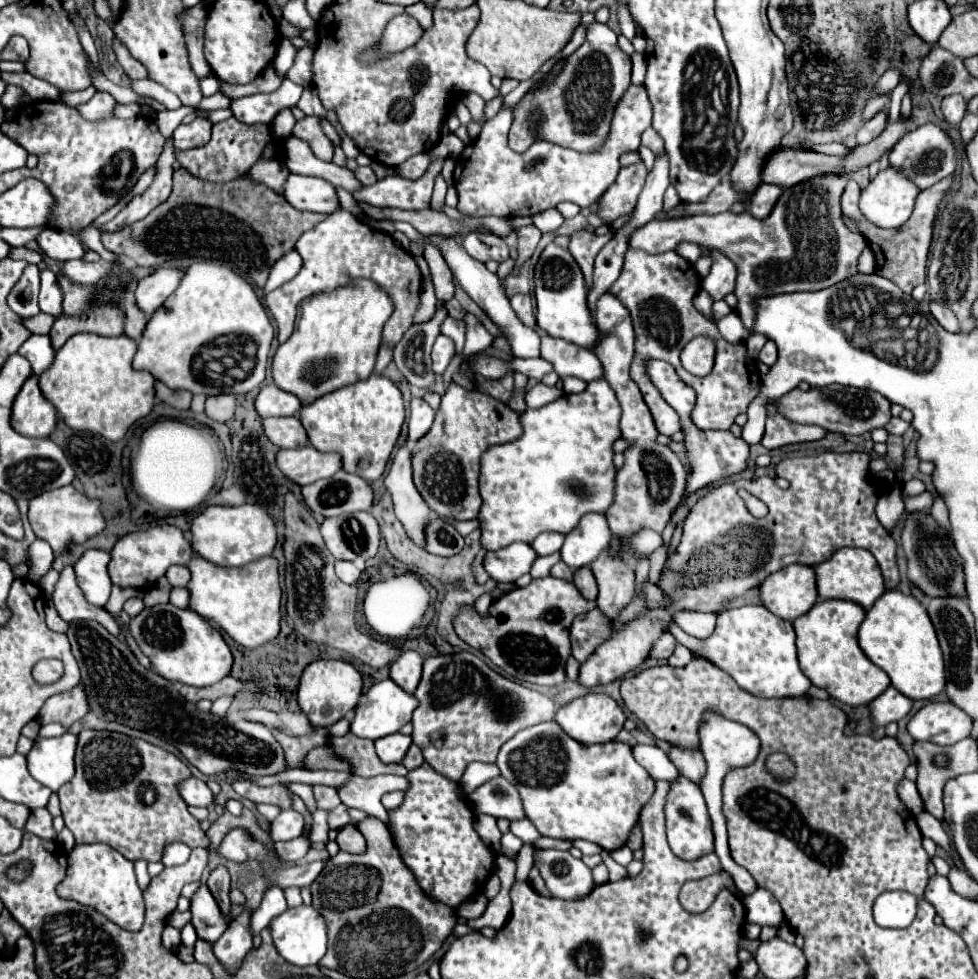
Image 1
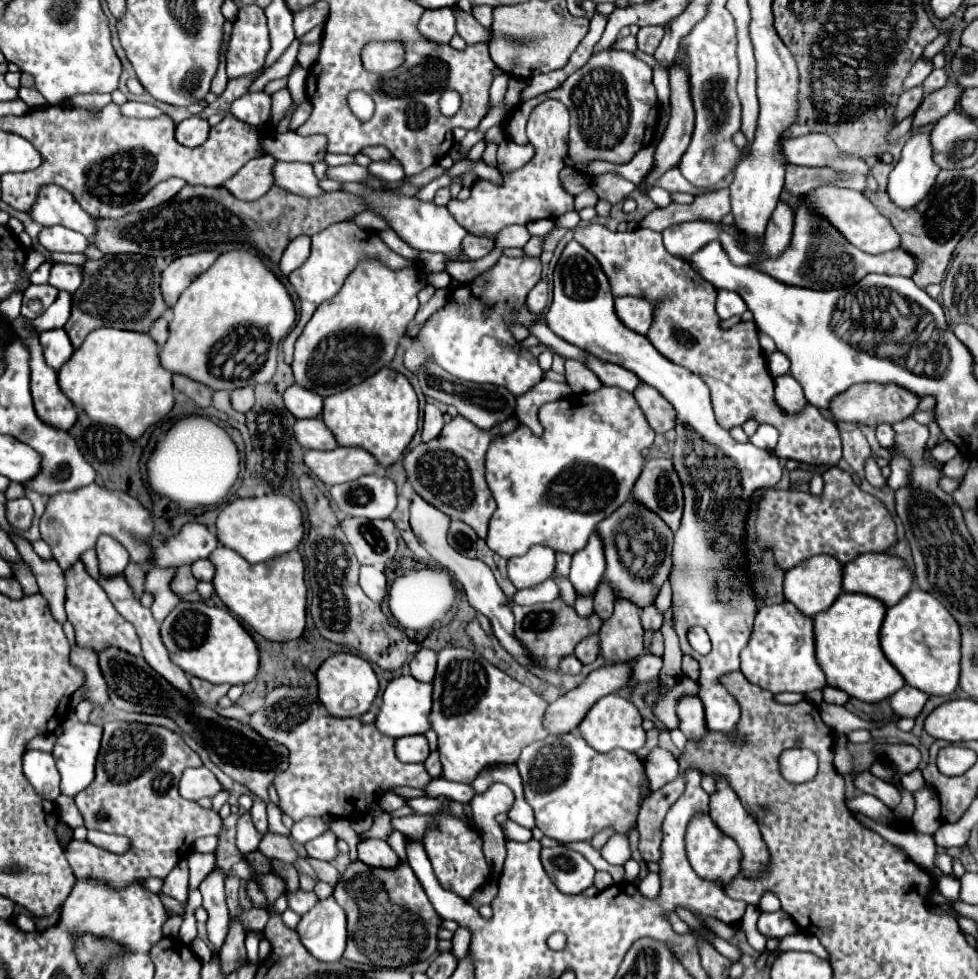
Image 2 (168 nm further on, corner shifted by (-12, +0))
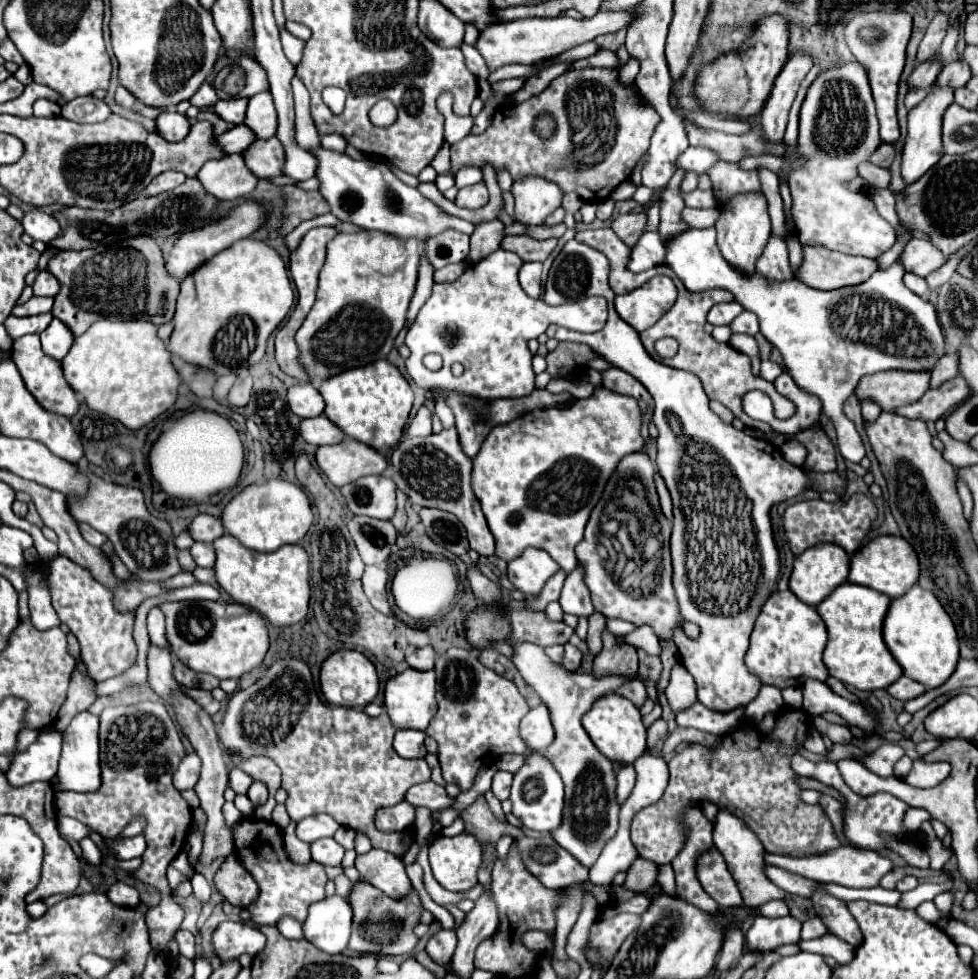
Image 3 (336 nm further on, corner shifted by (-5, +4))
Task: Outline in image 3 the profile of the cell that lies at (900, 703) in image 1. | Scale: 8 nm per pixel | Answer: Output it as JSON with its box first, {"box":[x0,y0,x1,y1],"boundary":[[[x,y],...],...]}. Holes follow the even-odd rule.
{"box":[889,677,925,701],"boundary":[[[901,677],[901,679],[897,679],[891,687],[889,687],[889,693],[895,697],[895,699],[899,699],[899,701],[909,701],[909,699],[915,699],[915,697],[919,697],[919,695],[923,695],[925,693],[925,687],[921,685],[921,683],[917,683],[917,681],[913,681],[913,679],[909,679],[909,677]]]}

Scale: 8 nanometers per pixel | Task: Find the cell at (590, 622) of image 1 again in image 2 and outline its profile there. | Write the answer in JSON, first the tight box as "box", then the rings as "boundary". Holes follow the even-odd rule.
{"box":[574,635,600,665],"boundary":[[[590,635],[590,637],[582,639],[582,641],[576,645],[576,649],[574,649],[574,655],[576,655],[578,661],[584,663],[584,665],[590,665],[590,663],[598,657],[598,653],[600,653],[600,647],[598,647],[598,637],[596,637],[596,635]]]}

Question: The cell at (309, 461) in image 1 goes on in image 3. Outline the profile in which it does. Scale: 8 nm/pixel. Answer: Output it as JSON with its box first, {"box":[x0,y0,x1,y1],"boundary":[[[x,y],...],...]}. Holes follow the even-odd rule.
{"box":[315,439,387,487],"boundary":[[[355,439],[317,447],[315,461],[319,471],[335,487],[343,487],[345,483],[353,483],[353,479],[365,475],[381,475],[387,469],[387,461],[381,453]]]}

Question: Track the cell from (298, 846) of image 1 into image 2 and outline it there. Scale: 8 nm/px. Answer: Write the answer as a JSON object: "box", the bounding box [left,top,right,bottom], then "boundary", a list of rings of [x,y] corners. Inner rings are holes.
{"box":[304,831,338,861],"boundary":[[[326,831],[324,835],[320,835],[318,839],[312,839],[304,847],[312,859],[320,859],[320,861],[332,861],[338,855],[336,835],[332,831]]]}

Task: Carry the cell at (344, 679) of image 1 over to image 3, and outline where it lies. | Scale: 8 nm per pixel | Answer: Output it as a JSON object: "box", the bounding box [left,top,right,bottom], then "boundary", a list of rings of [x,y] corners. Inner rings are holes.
{"box":[319,651,379,707],"boundary":[[[335,651],[333,655],[329,655],[323,665],[321,665],[321,675],[319,675],[319,685],[321,685],[321,693],[327,699],[327,703],[331,705],[341,705],[341,707],[365,707],[367,703],[371,703],[377,693],[379,693],[379,677],[375,671],[375,665],[359,651]]]}

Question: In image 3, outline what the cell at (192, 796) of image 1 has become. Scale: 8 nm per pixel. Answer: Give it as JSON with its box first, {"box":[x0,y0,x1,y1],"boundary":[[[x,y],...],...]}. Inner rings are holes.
{"box":[173,753,201,791],"boundary":[[[193,753],[193,755],[187,755],[187,757],[179,763],[179,767],[177,767],[175,775],[173,775],[173,785],[175,785],[175,789],[177,789],[177,791],[193,789],[195,783],[199,781],[199,771],[201,771],[201,761],[199,761],[199,757],[197,757],[195,753]]]}

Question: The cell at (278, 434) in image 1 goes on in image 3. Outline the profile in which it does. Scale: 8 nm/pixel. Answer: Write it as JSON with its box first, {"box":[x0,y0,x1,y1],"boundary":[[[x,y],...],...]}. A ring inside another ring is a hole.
{"box":[299,415,343,447],"boundary":[[[319,415],[313,419],[301,419],[299,431],[301,431],[301,437],[315,447],[339,443],[343,439],[343,433],[325,415]]]}

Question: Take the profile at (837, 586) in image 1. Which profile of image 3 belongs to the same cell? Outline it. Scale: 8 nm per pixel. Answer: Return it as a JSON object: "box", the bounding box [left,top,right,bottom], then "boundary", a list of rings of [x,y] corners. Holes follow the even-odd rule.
{"box":[847,535,919,599],"boundary":[[[881,535],[881,537],[875,537],[869,545],[861,547],[853,555],[853,559],[849,563],[849,577],[847,577],[847,581],[871,587],[875,591],[885,593],[891,599],[897,599],[911,585],[917,583],[917,577],[919,577],[919,563],[917,563],[917,555],[915,555],[913,547],[909,547],[909,543],[905,543],[903,537]]]}

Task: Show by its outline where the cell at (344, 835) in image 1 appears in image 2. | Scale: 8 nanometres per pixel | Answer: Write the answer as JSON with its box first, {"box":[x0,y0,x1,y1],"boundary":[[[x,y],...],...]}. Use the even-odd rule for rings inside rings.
{"box":[358,839,400,869],"boundary":[[[382,839],[360,841],[358,843],[358,859],[368,867],[380,867],[380,869],[392,869],[392,867],[396,867],[396,863],[400,863],[398,855]]]}

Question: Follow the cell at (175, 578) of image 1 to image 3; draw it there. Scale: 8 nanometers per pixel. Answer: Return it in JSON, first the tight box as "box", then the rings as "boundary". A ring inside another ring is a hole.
{"box":[191,543,215,569],"boundary":[[[193,543],[191,555],[193,555],[197,567],[207,567],[207,569],[211,569],[211,567],[215,565],[215,551],[213,551],[211,545],[205,545],[205,543]]]}

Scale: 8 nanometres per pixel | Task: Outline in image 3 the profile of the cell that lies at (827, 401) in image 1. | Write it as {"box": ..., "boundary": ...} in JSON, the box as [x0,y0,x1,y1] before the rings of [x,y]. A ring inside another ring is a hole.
{"box":[855,371,929,413],"boundary":[[[885,371],[861,377],[855,387],[859,401],[875,401],[881,411],[895,413],[903,405],[915,403],[929,389],[929,373]]]}

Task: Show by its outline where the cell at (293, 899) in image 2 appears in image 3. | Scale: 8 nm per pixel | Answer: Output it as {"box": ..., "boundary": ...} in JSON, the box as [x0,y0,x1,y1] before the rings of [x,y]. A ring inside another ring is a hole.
{"box":[233,821,327,925],"boundary":[[[241,821],[233,825],[233,837],[237,847],[237,857],[243,861],[247,871],[255,877],[259,885],[259,897],[253,901],[247,909],[253,915],[253,921],[257,925],[275,925],[283,915],[291,915],[297,921],[305,921],[307,907],[313,901],[321,901],[325,897],[325,883],[327,875],[323,871],[323,865],[311,861],[309,865],[295,865],[281,843],[281,829],[275,823],[267,821]]]}

